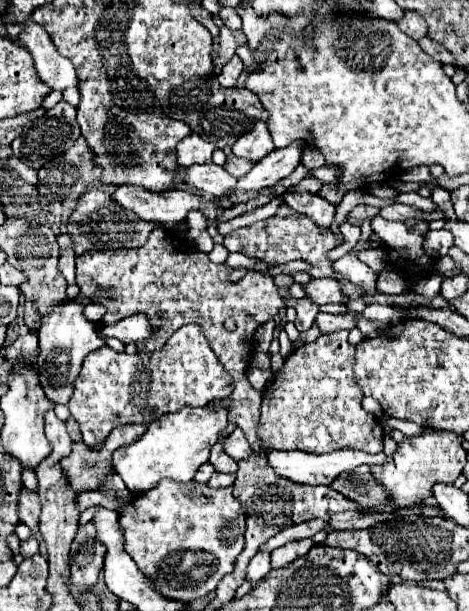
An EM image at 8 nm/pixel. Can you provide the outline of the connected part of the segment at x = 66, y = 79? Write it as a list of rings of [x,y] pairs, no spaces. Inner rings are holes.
[[[26,19],[22,23],[22,33],[18,37],[32,51],[40,79],[44,79],[52,89],[58,91],[76,87],[78,79],[72,63],[56,51],[44,27],[38,27],[34,19]]]

